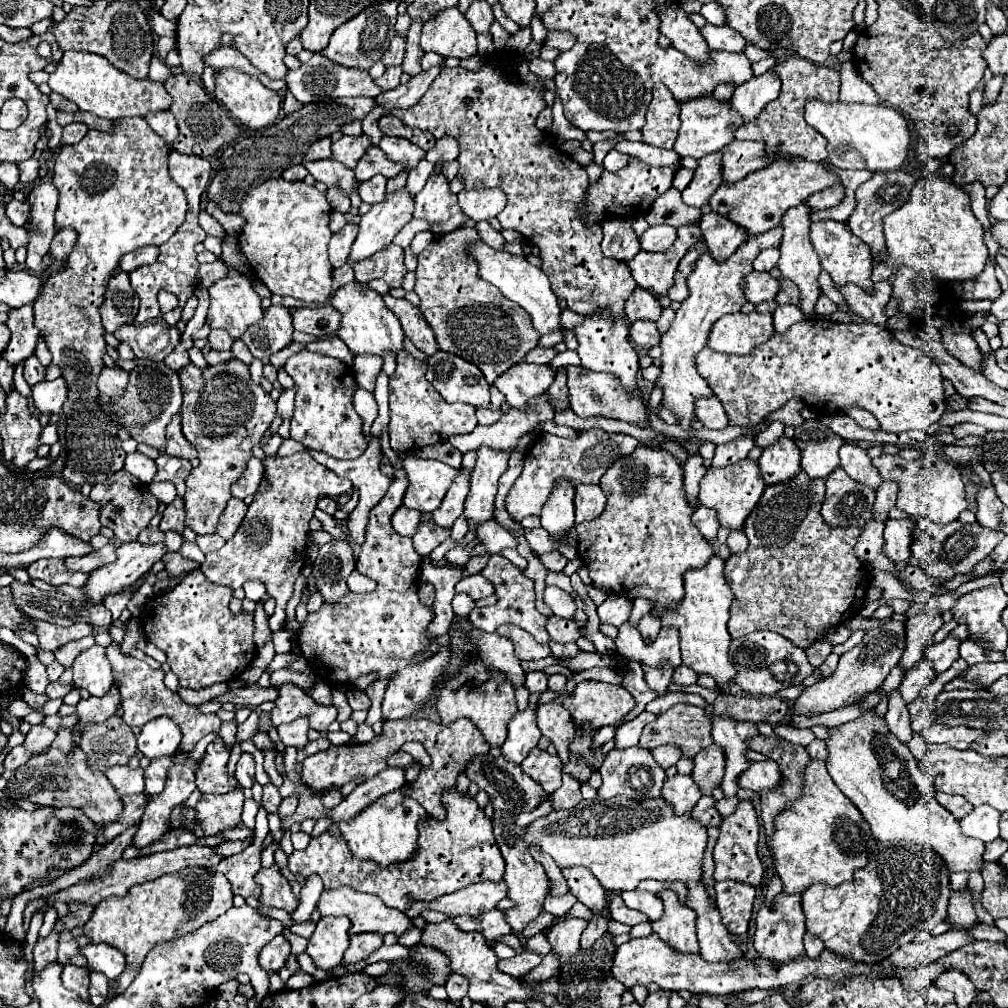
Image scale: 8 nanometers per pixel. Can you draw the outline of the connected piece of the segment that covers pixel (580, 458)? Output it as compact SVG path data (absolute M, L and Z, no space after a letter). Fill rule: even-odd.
M601 428L581 430L577 440L559 438L553 434L543 434L525 454L525 464L521 476L515 480L507 494L507 510L509 514L521 522L525 516L541 516L545 502L549 500L549 492L559 480L569 480L575 486L579 484L599 484L603 472L617 462L617 458L629 456L639 446L639 440L627 434L609 434Z

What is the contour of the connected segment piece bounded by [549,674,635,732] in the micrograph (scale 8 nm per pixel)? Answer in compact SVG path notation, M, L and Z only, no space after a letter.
M563 674L549 676L549 690L555 692L555 702L569 710L575 724L579 724L583 730L597 730L601 726L615 726L619 724L635 706L635 698L629 690L623 686L613 686L605 682L581 682L573 692L567 692L567 678Z

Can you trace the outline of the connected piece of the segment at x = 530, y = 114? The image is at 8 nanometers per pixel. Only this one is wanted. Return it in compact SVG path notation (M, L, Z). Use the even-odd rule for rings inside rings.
M489 60L479 72L469 72L465 68L441 68L441 74L433 80L429 90L423 94L417 106L409 110L395 110L393 114L401 118L409 128L419 128L431 132L435 138L453 136L459 142L459 174L457 178L465 184L465 188L501 188L507 194L507 206L497 216L503 228L517 230L531 244L541 250L543 266L541 270L547 274L551 282L551 290L567 302L573 312L591 316L599 314L609 320L625 318L625 300L637 288L637 282L631 276L627 262L617 262L607 258L601 252L601 226L585 222L585 194L589 188L587 170L575 162L567 152L563 152L557 144L557 138L549 132L543 132L535 126L539 112L545 108L545 100L541 96L543 84L527 84L523 80L507 80L497 62Z

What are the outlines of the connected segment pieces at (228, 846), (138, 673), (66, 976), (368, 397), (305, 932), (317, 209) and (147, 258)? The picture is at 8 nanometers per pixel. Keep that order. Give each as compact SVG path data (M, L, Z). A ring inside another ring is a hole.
M237 840L237 842L221 842L221 844L215 846L215 850L219 854L223 854L223 856L233 856L237 852L243 852L245 846L249 846L249 844L251 844L249 840L245 840L245 842L241 842L241 840Z
M111 642L105 648L105 654L113 668L113 676L115 676L115 684L119 686L119 692L123 696L123 720L133 728L133 726L143 726L147 720L159 718L159 716L167 716L171 718L183 732L183 746L181 750L193 750L195 744L209 732L215 732L221 728L221 718L217 714L201 714L197 710L197 706L185 704L179 694L171 692L165 684L163 684L163 670L153 670L149 668L143 660L137 660L129 654L121 652L121 644L119 642ZM123 674L133 674L133 676L123 676Z
M65 964L63 966L63 986L67 988L67 990L83 990L83 996L85 996L85 1002L89 1002L89 998L87 998L87 992L85 992L85 988L87 988L87 984L89 984L89 972L85 970L85 968L77 968L77 966L73 966L73 964Z
M359 388L353 396L355 411L363 419L363 434L369 444L371 440L370 428L378 415L378 405L372 392Z
M306 921L300 924L295 924L293 925L290 930L291 932L293 932L294 934L297 934L301 937L304 937L306 939L309 939L316 927L316 923L313 923L311 921Z
M273 178L247 194L241 204L241 214L247 218L247 224L239 234L239 248L255 276L271 290L271 294L323 304L331 292L333 270L327 260L327 244L331 238L327 224L331 206L325 194L305 182Z
M145 246L141 250L125 254L121 258L121 262L119 262L119 268L125 270L125 272L133 272L133 270L137 270L141 266L149 266L149 264L157 262L157 254L159 254L157 246Z

